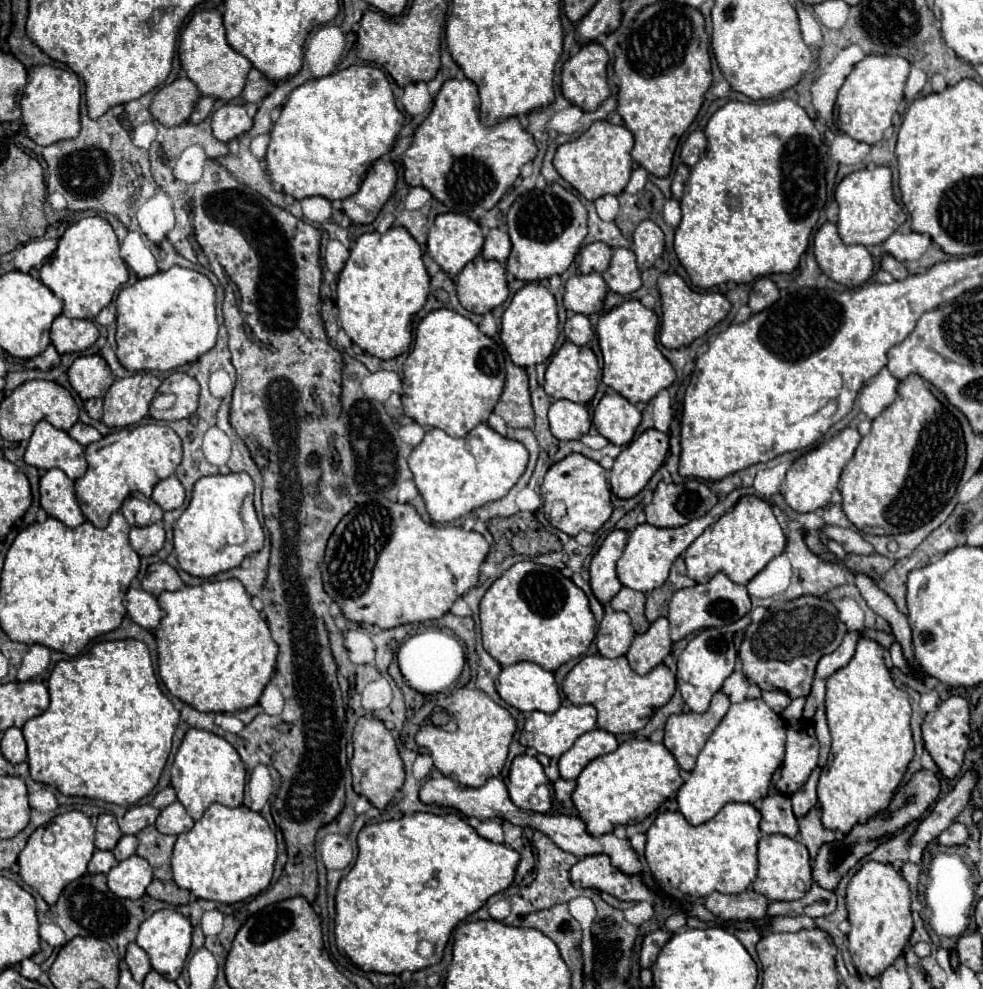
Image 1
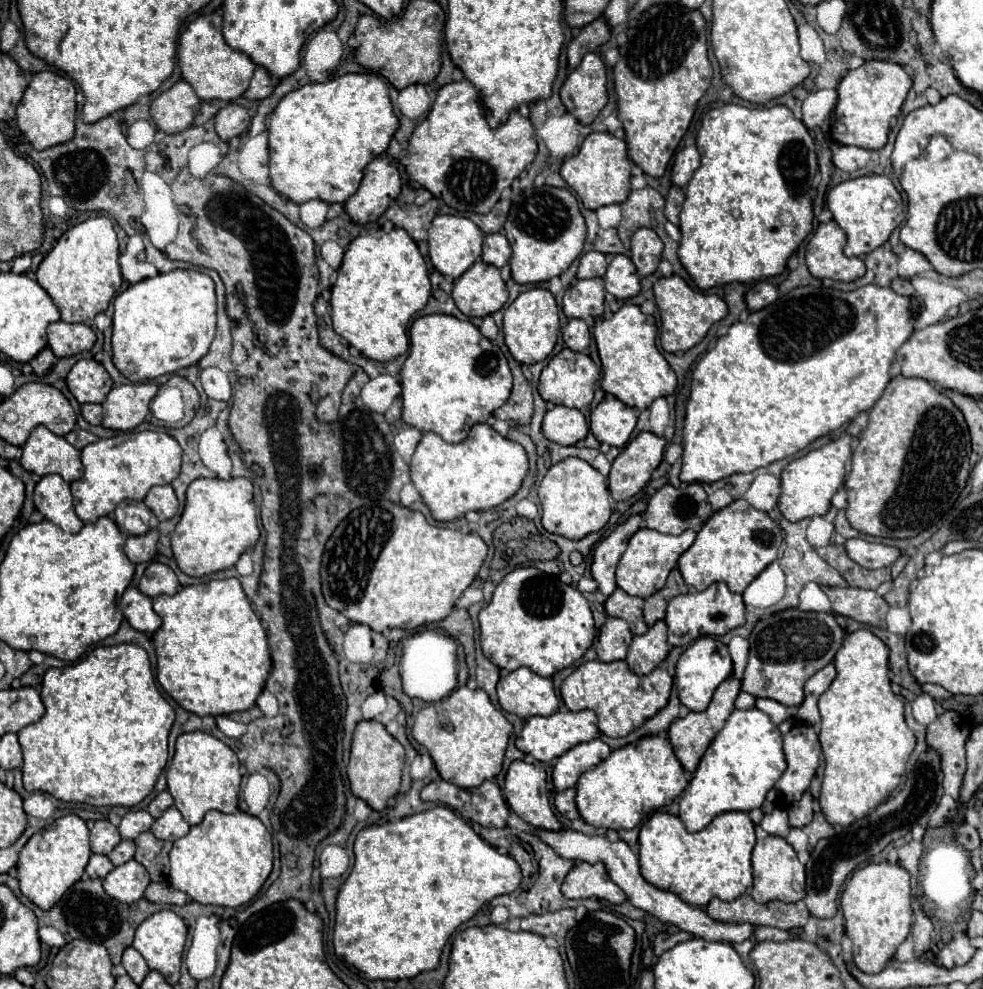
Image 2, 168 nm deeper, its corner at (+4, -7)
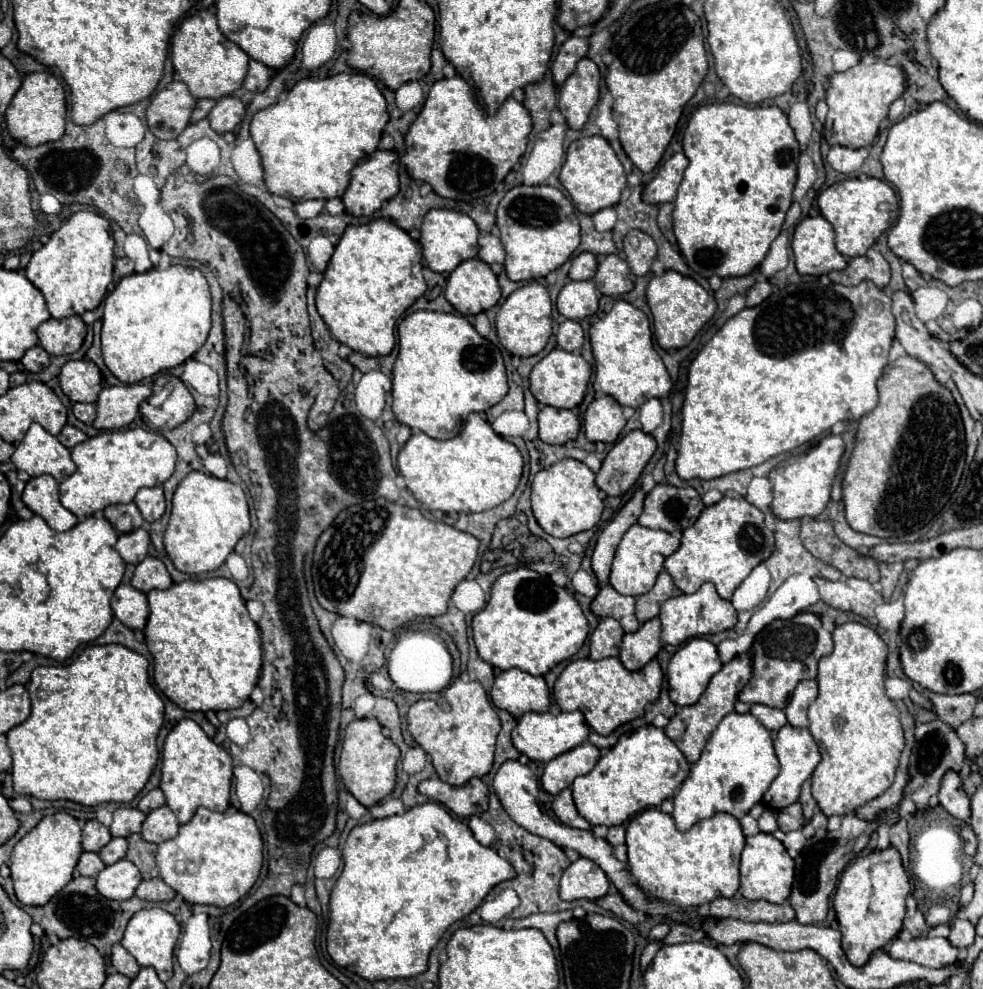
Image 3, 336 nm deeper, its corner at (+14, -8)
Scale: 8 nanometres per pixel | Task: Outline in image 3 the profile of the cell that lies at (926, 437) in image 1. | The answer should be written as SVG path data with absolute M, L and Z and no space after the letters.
M900 356L878 380L878 394L878 406L860 418L856 446L848 460L842 488L850 528L878 538L892 538L920 530L950 500L962 476L966 438L962 416L952 392L934 378L930 366L924 362L912 356Z

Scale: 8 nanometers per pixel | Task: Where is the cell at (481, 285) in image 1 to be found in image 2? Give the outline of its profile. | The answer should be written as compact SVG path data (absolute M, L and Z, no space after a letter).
M476 261L454 281L452 299L466 317L488 317L508 301L506 285L494 265Z

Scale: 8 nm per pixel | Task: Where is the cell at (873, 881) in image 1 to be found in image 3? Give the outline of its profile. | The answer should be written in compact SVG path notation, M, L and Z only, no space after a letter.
M894 846L860 856L842 872L834 894L834 910L842 932L844 954L854 966L864 966L874 950L898 936L906 914L908 892L910 880L902 866L900 852Z

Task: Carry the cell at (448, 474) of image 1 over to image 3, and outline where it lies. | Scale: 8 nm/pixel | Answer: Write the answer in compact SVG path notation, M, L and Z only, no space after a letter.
M472 412L466 418L464 430L450 440L434 440L424 432L414 432L400 448L396 466L408 490L430 510L484 512L514 494L524 460L512 442L498 436L488 420Z

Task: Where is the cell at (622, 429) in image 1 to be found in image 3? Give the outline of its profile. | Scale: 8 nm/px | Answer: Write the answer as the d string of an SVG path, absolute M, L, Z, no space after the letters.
M598 396L590 402L584 416L584 434L590 442L612 444L618 440L626 418L622 406L612 396Z

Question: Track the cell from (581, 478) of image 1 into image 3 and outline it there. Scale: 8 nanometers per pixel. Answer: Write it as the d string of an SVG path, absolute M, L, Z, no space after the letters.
M560 460L552 468L540 470L532 480L532 510L538 524L556 538L568 538L598 524L604 504L594 484L594 472L580 460Z

